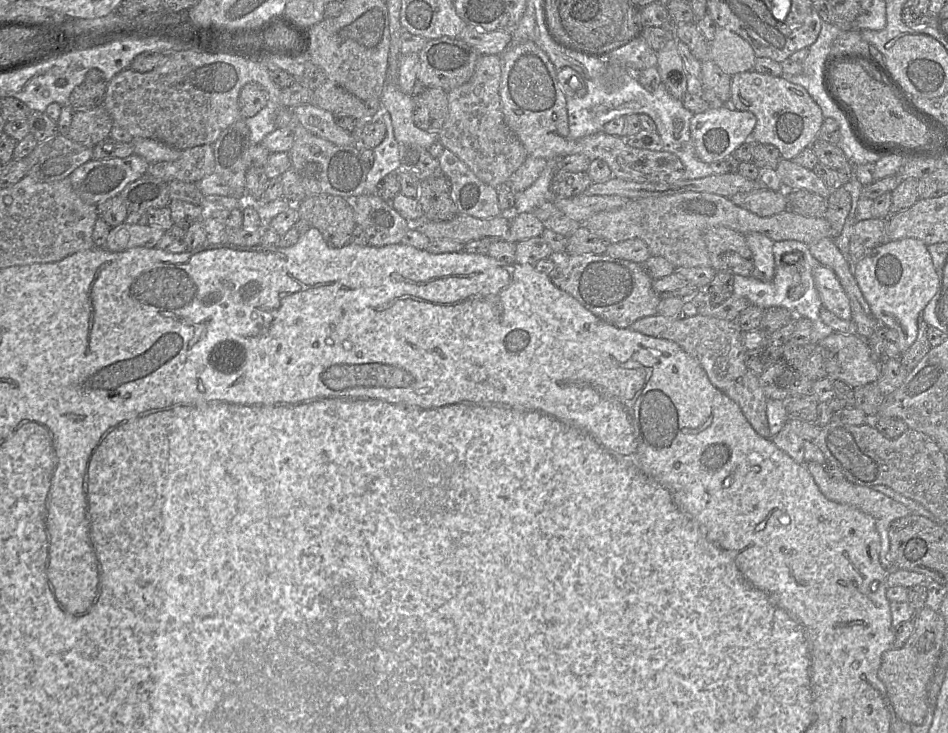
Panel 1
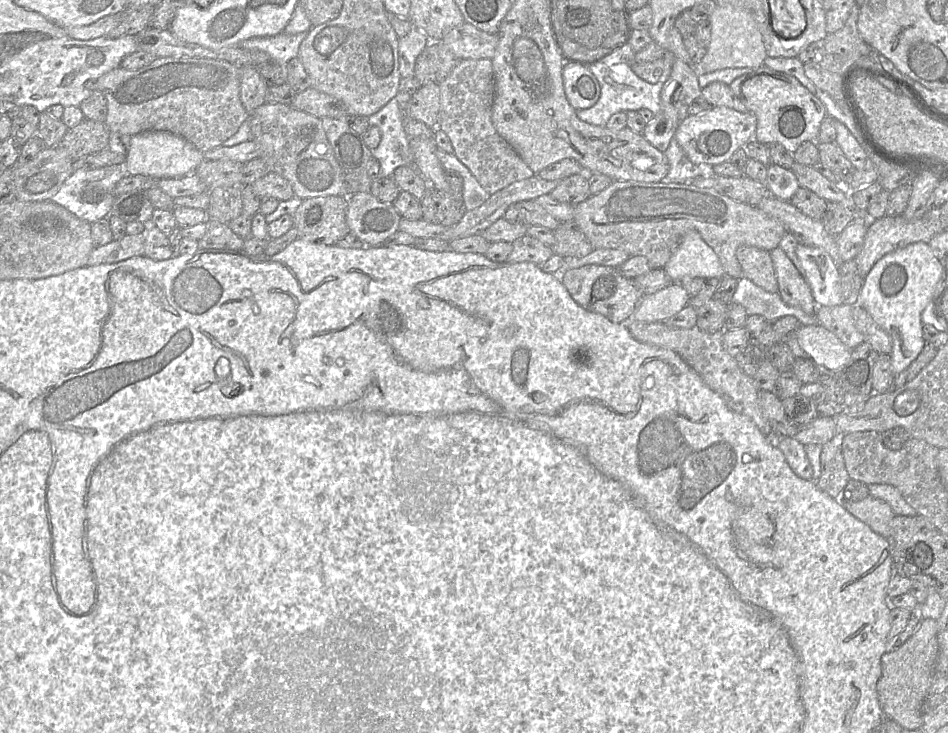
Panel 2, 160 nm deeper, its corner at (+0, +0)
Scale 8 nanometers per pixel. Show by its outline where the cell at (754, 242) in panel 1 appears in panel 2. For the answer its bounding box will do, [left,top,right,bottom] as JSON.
[769,246,818,315]

